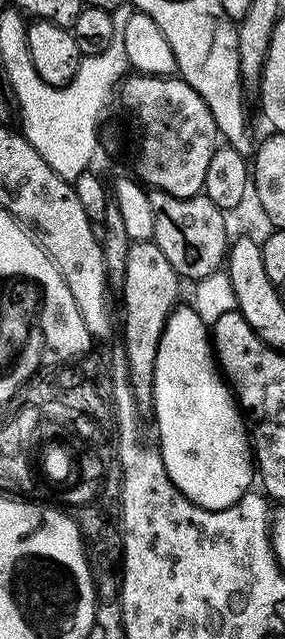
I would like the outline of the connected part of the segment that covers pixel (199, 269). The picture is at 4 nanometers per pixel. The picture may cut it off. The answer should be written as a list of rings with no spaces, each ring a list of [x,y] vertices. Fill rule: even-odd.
[[[157,190],[149,194],[149,199],[154,213],[152,239],[158,249],[166,253],[166,261],[174,265],[181,277],[195,281],[225,266],[230,236],[228,237],[228,227],[224,224],[225,212],[220,211],[214,201],[207,199],[202,193],[183,199]]]

